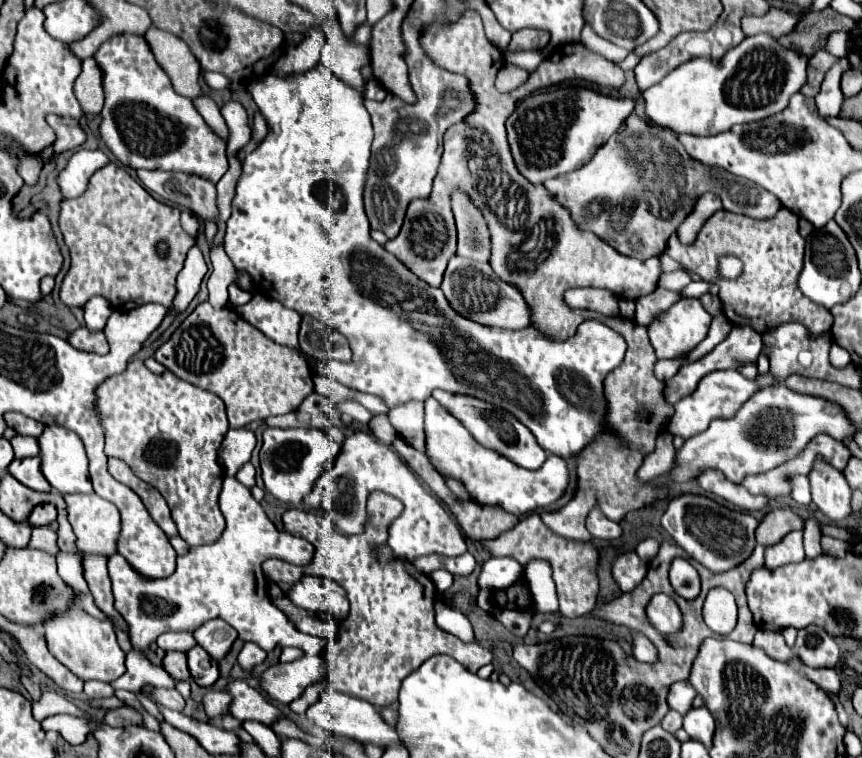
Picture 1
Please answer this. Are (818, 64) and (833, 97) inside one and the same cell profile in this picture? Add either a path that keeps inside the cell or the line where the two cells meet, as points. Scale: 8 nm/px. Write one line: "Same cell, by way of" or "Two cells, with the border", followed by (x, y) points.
Two cells, with the border (815, 98), (820, 93), (822, 82), (825, 79), (827, 71), (829, 71), (830, 65), (837, 63), (837, 59), (840, 59)

